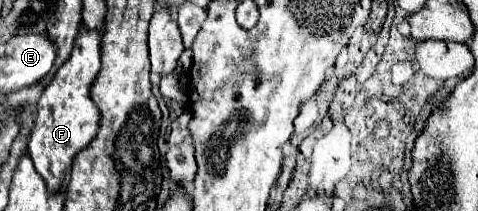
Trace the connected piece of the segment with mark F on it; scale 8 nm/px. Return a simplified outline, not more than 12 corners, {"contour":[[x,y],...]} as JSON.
{"contour":[[81,26],[37,104],[29,158],[61,192],[99,132],[101,38]]}

